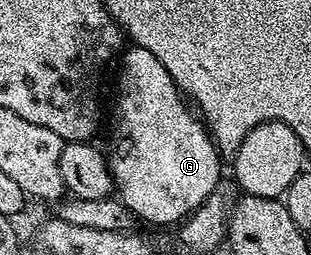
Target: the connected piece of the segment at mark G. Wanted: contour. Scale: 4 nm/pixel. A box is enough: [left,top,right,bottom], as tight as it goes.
[110,45,222,224]

